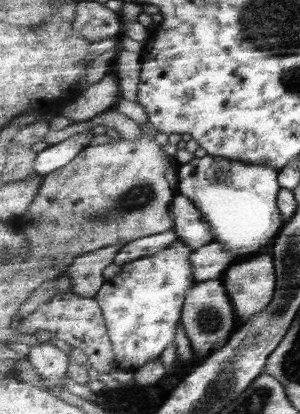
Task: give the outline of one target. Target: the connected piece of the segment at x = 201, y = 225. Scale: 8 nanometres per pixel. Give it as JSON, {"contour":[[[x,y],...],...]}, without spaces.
{"contour":[[[177,194],[171,209],[176,223],[173,230],[178,233],[178,240],[183,241],[184,245],[196,250],[213,242],[215,234],[212,233],[208,219],[190,198]]]}

